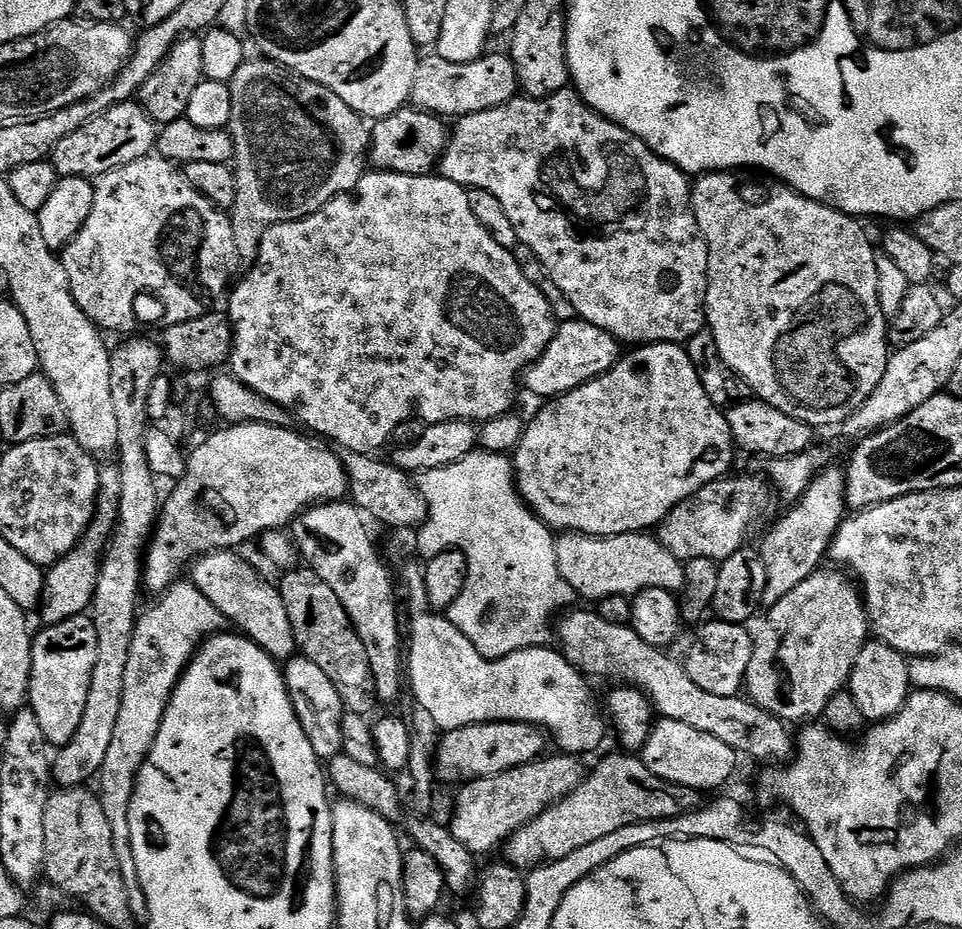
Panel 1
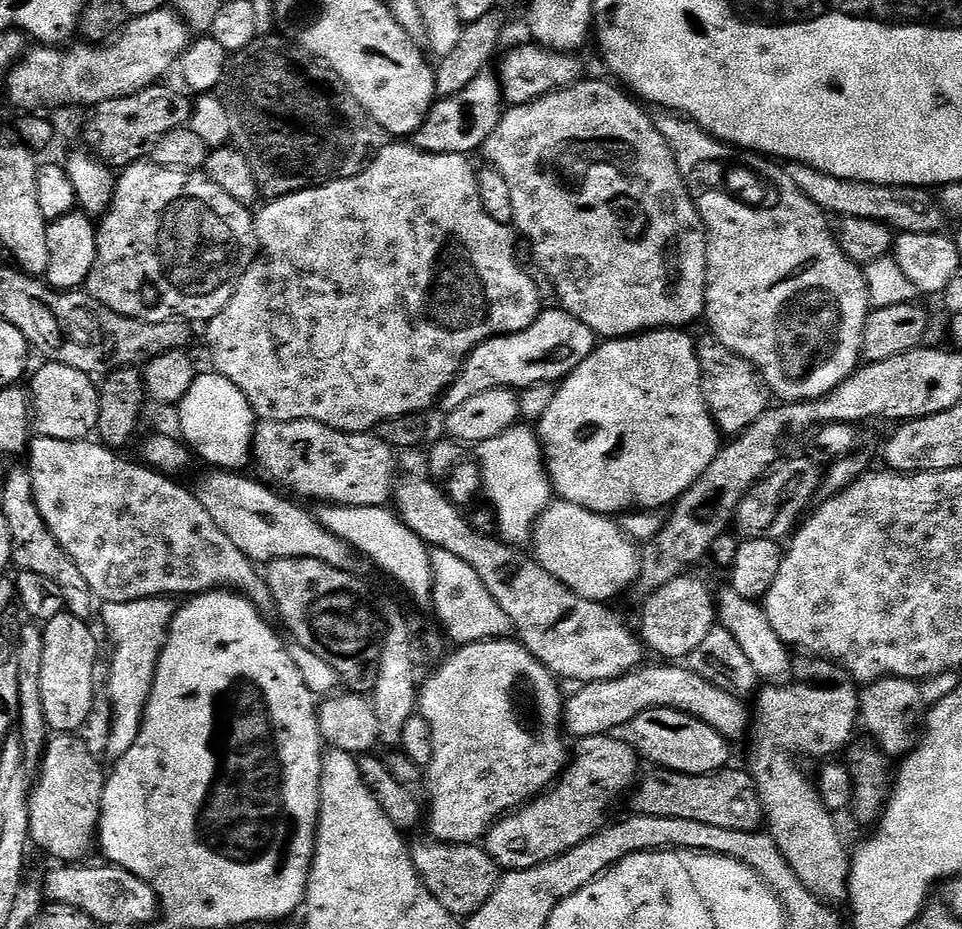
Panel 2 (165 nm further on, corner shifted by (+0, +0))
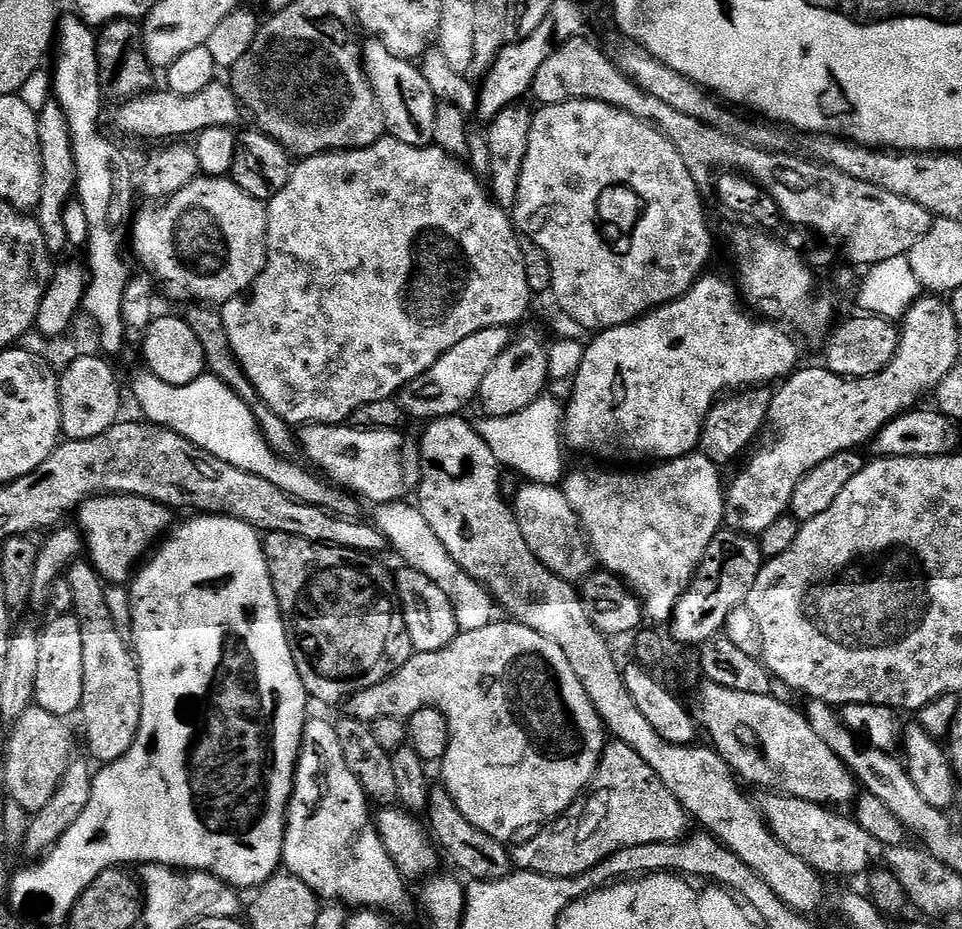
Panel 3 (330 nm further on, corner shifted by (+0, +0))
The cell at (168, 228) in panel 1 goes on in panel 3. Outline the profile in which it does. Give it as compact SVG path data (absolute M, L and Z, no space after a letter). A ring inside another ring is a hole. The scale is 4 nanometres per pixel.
M212 176L209 178L197 178L190 182L178 194L174 194L169 200L163 201L159 206L148 206L145 212L137 211L131 221L132 236L130 232L130 248L136 251L136 256L140 259L143 270L159 287L164 287L164 292L172 300L184 300L183 302L199 302L209 306L223 306L230 298L247 293L248 289L258 278L258 274L264 269L264 264L268 260L268 210L265 201L254 198L246 194L237 186L231 178L223 176Z

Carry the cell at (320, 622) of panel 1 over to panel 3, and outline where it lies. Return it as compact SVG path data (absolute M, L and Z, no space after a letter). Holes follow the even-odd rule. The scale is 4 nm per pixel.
M270 532L263 537L262 543L270 582L292 647L294 666L298 666L302 686L313 701L343 705L349 696L367 687L378 686L410 662L414 649L410 634L406 634L404 614L394 603L393 593L384 589L387 584L389 587L390 576L372 561L375 559L348 548L306 542L306 538L294 538L294 534Z

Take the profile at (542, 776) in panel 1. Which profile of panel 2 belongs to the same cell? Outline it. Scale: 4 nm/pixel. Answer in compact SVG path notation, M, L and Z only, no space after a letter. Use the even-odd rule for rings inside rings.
M615 735L591 736L579 741L560 773L555 784L547 792L541 792L535 800L523 808L500 817L491 825L482 847L501 869L521 872L539 864L550 862L586 842L609 823L608 811L612 803L637 783L636 760L638 753L627 739L615 740Z

